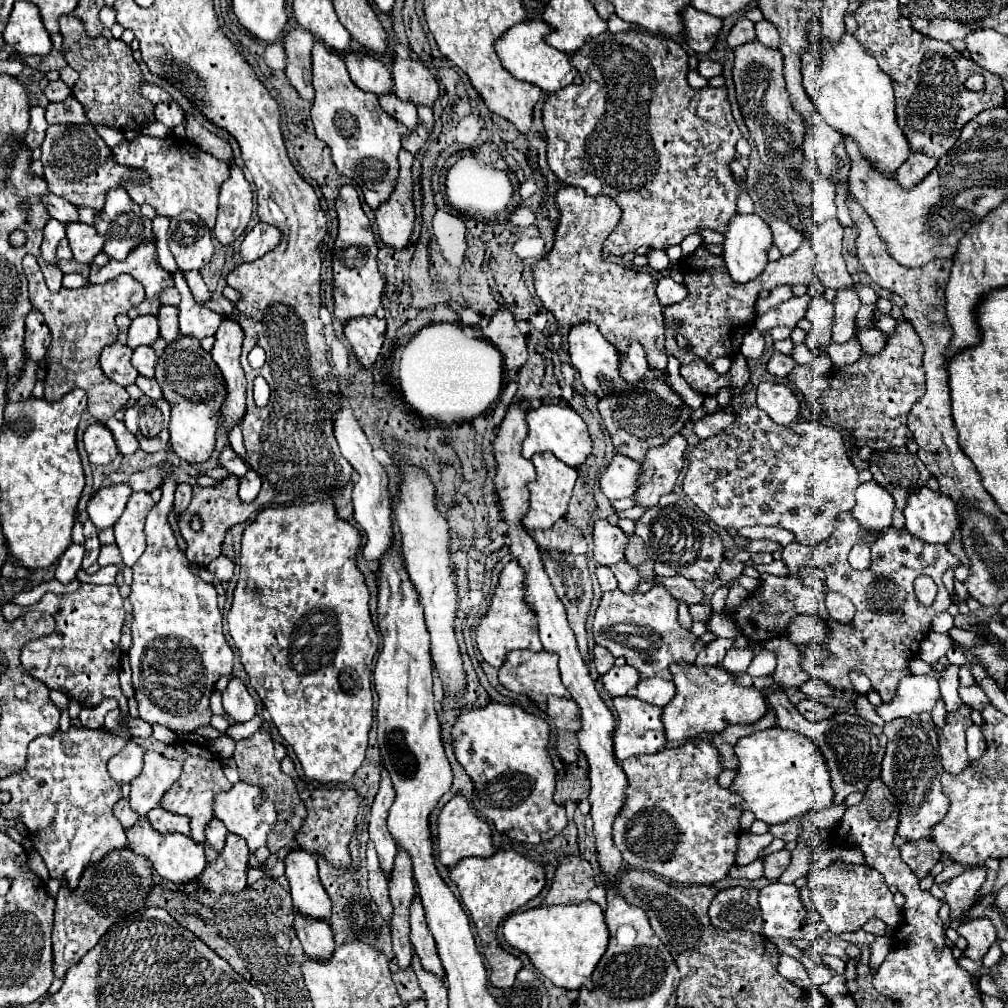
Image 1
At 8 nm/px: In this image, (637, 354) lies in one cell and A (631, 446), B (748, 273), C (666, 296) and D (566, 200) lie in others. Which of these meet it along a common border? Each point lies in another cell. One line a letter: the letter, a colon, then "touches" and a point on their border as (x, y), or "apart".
A: touches (643, 381)
B: apart
C: apart
D: touches (644, 354)

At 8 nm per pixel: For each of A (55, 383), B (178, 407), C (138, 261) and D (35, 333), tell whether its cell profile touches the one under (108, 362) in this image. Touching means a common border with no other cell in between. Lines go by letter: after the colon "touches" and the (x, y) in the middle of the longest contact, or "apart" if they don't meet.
A: touches (104, 371)
B: apart
C: apart
D: apart

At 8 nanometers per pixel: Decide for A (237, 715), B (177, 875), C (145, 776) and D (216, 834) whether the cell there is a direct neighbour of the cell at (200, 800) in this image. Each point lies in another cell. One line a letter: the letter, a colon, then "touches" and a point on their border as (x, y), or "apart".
A: apart
B: touches (194, 840)
C: touches (177, 778)
D: touches (205, 829)

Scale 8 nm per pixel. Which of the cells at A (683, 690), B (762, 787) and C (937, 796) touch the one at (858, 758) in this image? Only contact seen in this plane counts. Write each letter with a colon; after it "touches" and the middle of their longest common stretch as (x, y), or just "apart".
A: touches (767, 702)
B: touches (820, 750)
C: touches (884, 750)

